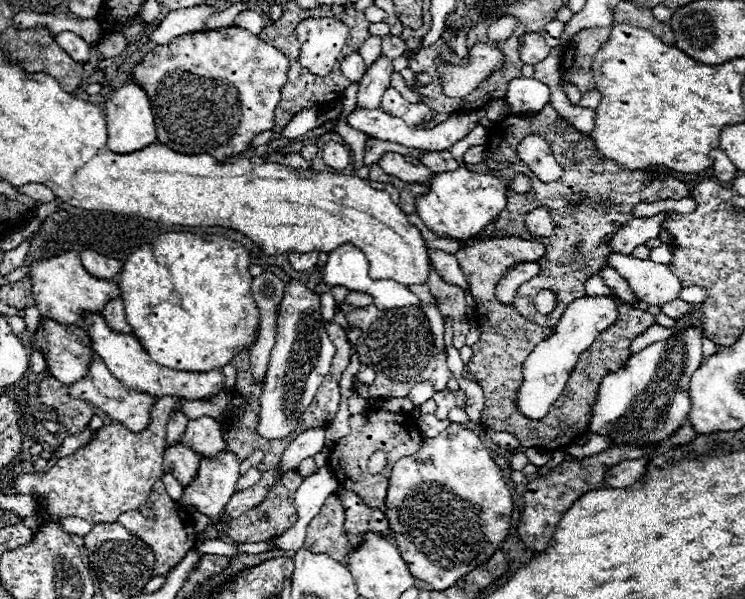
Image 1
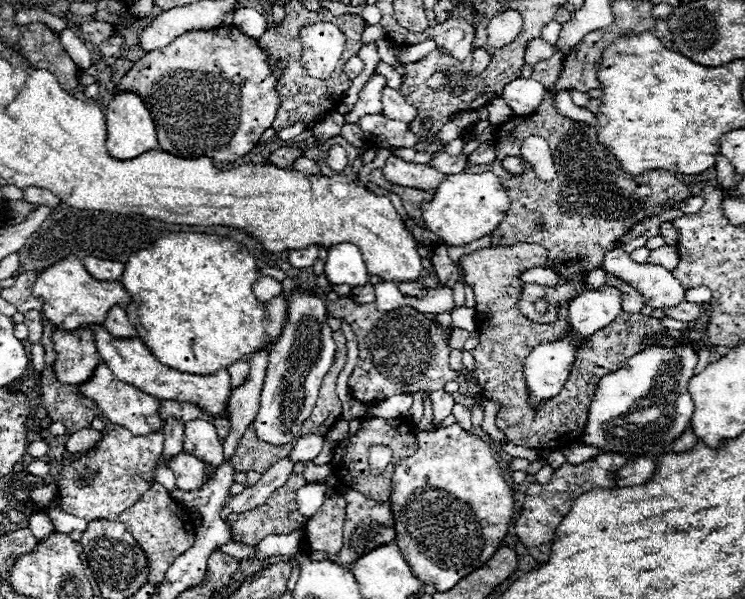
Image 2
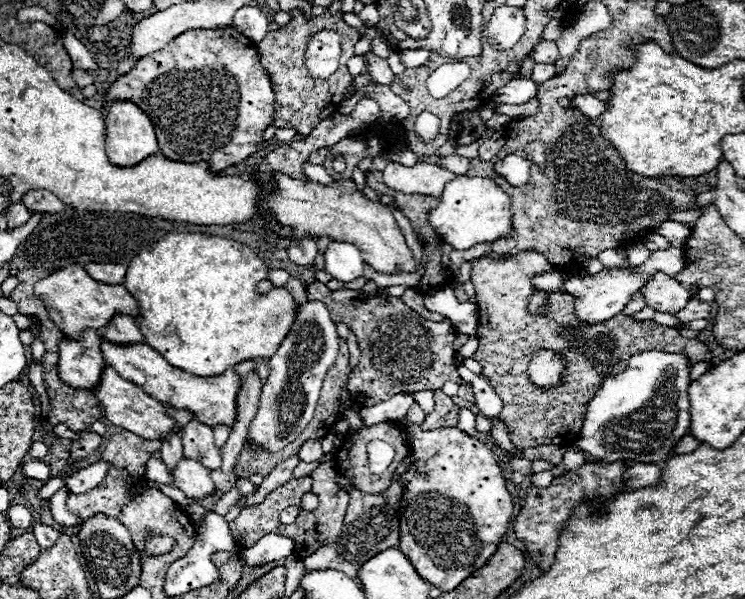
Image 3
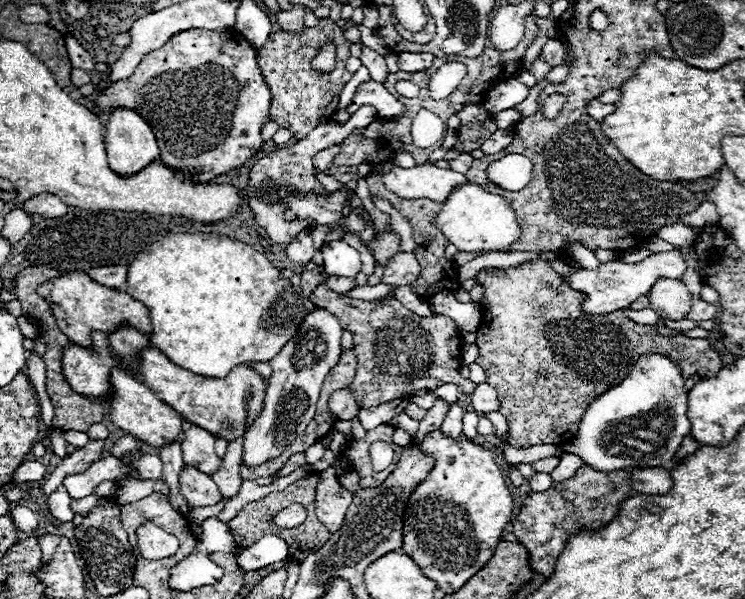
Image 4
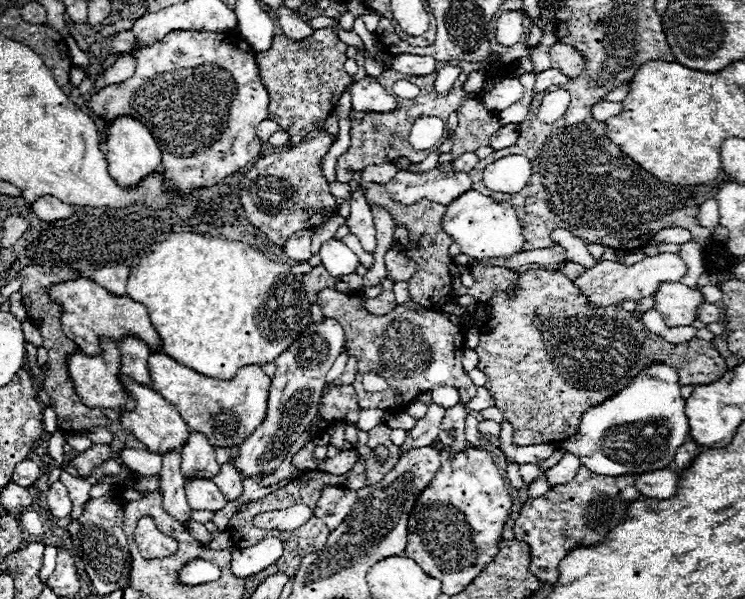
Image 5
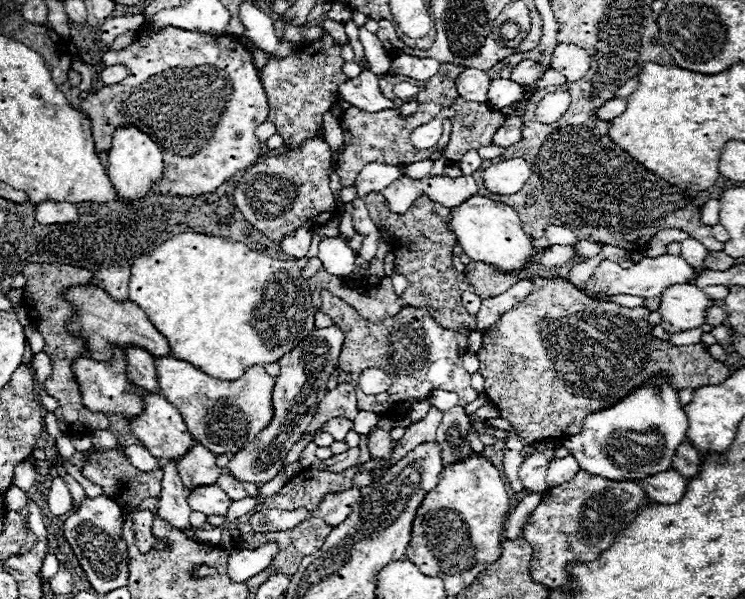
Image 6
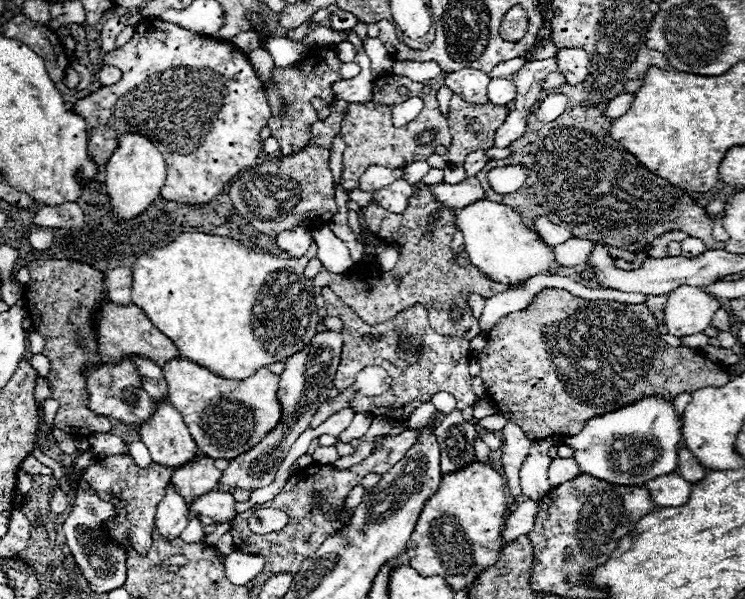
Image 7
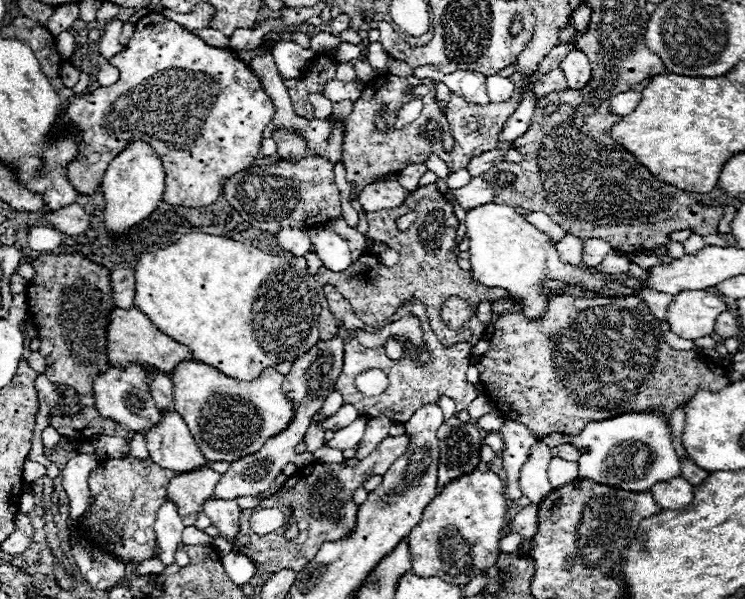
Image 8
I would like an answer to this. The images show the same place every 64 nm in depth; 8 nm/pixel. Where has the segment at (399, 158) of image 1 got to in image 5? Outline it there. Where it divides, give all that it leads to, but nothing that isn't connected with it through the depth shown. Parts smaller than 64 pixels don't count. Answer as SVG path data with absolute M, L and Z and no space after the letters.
M432 168L422 174L398 170L396 176L386 184L386 192L402 204L414 204L416 200L426 198L448 206L452 200L456 200L470 188L472 180L468 174L444 172L438 168Z

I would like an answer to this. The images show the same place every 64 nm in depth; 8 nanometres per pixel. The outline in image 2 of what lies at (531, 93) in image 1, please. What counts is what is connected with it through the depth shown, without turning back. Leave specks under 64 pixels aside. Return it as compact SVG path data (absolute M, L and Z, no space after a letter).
M516 78L504 86L502 98L516 114L530 114L544 100L546 86L532 78Z

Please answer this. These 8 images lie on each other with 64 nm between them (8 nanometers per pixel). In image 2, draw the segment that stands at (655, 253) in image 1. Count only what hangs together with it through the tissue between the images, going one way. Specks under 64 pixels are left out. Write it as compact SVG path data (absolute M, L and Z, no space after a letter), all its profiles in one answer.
M662 246L662 248L656 248L656 250L650 252L648 262L660 264L668 270L674 270L678 266L678 252L676 252L674 246Z

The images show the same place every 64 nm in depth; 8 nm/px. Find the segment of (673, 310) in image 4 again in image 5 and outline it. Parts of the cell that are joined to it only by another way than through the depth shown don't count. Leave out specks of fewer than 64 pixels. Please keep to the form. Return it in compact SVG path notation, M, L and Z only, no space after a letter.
M666 282L654 294L654 310L662 314L666 326L688 326L696 320L696 308L704 298L700 290L690 290L680 282Z

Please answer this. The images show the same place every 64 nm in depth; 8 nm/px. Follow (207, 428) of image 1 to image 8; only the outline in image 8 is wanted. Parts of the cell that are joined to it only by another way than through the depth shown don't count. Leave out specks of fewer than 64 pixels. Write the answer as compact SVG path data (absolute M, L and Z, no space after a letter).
M208 466L196 468L194 472L180 472L170 480L168 498L178 504L178 512L186 526L192 526L196 516L202 512L200 506L212 496L220 474Z

